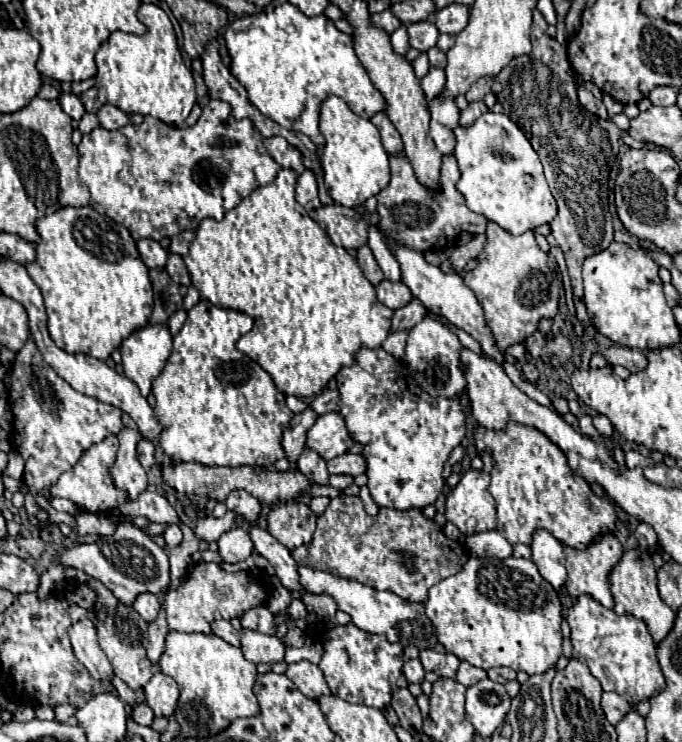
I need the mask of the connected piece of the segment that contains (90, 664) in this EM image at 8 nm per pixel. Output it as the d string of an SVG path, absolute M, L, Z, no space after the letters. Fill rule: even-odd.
M82 619L76 625L72 625L70 639L72 639L74 655L90 671L90 675L96 681L110 681L114 677L112 665L110 665L110 661L106 659L104 651L98 645L96 627L92 625L92 621Z

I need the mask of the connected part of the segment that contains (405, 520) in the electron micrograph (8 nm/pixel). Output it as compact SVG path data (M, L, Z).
M352 495L332 499L326 513L318 517L318 527L310 545L292 551L292 555L300 565L326 569L326 573L334 573L334 577L362 581L372 589L388 589L402 599L422 603L432 585L458 573L468 559L464 547L448 539L420 509L396 511L382 507L376 517L370 517L360 497Z

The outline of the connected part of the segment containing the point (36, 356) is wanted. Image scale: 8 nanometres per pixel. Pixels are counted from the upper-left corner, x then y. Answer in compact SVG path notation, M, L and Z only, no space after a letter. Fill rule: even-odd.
M32 339L16 353L8 401L14 415L14 447L26 461L22 479L32 495L42 495L48 501L54 499L50 495L50 485L54 485L64 471L72 469L86 449L124 429L122 411L118 407L72 389L42 359Z

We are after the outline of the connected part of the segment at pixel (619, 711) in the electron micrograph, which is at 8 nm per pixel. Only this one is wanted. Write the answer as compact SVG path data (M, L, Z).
M604 693L602 695L602 709L606 713L606 719L612 725L618 725L618 721L632 709L632 705L624 697L620 697L618 693Z

